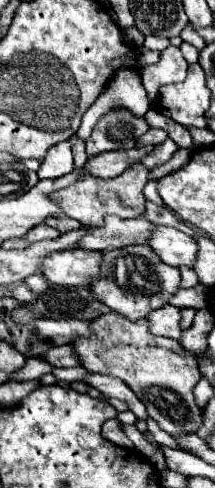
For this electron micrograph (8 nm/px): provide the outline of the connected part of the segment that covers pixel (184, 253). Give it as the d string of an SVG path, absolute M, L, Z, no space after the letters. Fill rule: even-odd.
M155 226L147 244L153 248L163 264L171 266L193 266L197 256L195 240L169 226Z

